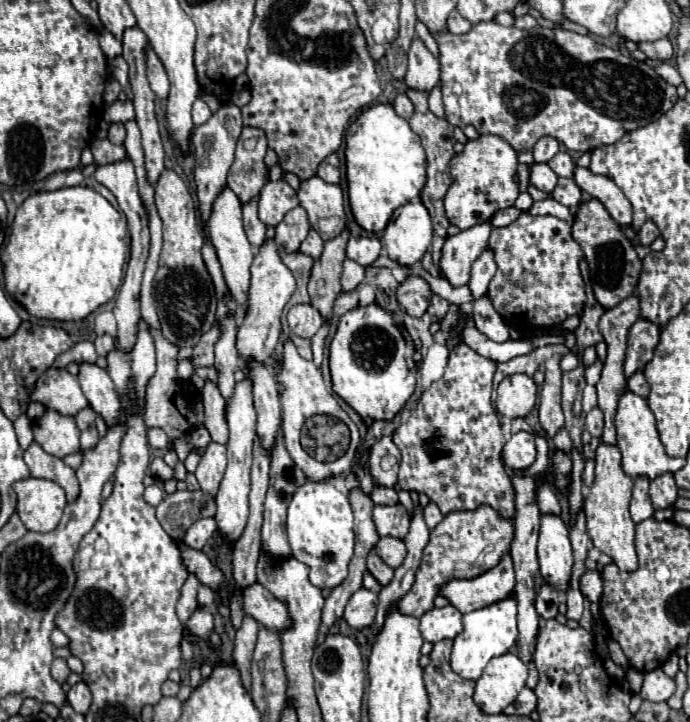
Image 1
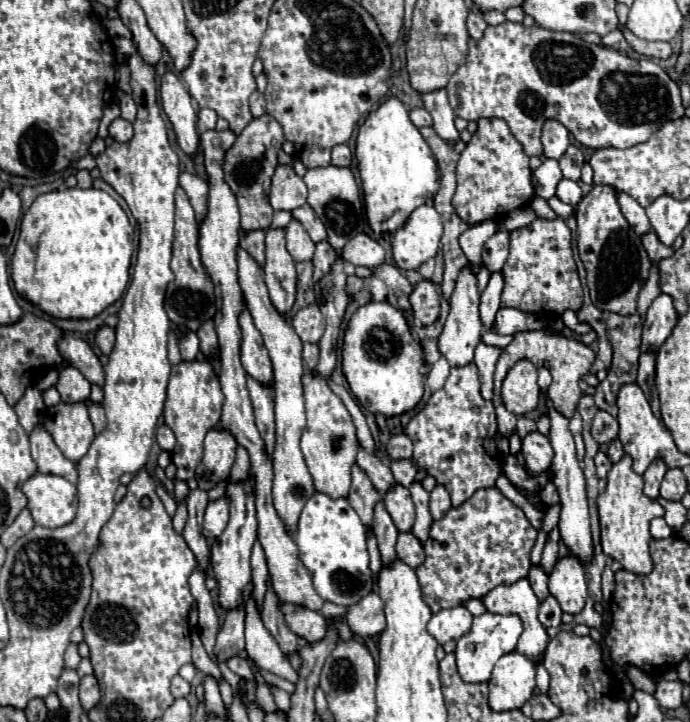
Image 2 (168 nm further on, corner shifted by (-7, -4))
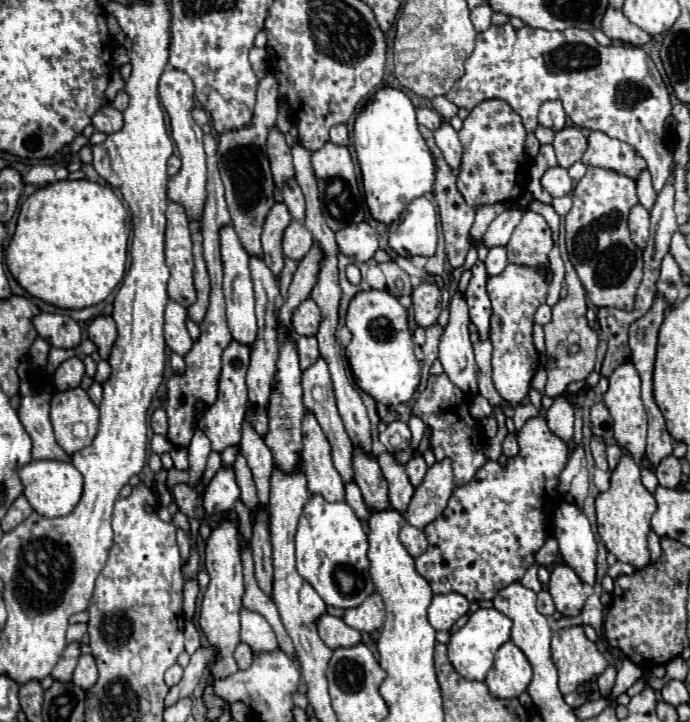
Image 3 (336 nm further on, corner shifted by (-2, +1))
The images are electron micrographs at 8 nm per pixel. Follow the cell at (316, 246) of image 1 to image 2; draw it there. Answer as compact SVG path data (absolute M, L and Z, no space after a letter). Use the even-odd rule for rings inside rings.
M304 204L296 210L292 210L292 216L306 228L306 232L310 234L310 238L314 242L320 242L320 240L326 240L326 230L324 230L324 224L320 222L320 218L316 216L316 212L310 208L310 204Z

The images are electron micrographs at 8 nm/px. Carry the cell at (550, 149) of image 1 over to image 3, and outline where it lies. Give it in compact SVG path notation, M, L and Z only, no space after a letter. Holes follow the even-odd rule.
M547 101L543 103L541 111L539 111L539 125L543 127L549 127L553 129L555 133L561 131L565 127L565 111L563 111L563 105L559 101Z

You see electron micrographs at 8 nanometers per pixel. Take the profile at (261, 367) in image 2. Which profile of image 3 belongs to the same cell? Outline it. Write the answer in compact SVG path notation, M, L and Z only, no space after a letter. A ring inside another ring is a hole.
M231 225L221 229L221 257L223 257L223 293L225 293L225 305L227 305L227 321L229 331L233 339L241 345L253 347L257 339L257 319L255 319L255 297L253 297L253 283L249 275L249 253L239 243L239 237L235 235L235 229Z

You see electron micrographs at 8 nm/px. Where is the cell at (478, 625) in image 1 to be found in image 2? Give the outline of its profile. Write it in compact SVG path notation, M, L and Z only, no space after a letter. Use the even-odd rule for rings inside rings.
M484 612L482 616L476 616L470 632L458 640L458 646L454 652L462 680L464 682L488 682L496 660L500 656L516 650L516 642L520 638L520 634L522 634L522 620L514 614L500 616L500 614Z

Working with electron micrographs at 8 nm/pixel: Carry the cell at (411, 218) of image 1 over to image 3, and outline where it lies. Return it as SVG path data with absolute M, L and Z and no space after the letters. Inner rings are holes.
M419 197L405 207L405 217L389 227L388 244L397 255L413 257L435 255L437 247L437 211L431 199Z

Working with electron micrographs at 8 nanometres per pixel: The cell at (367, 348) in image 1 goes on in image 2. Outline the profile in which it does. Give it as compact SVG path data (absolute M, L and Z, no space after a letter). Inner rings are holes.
M372 300L352 314L344 334L342 370L360 406L384 416L400 416L412 410L424 394L422 368L422 348L412 340L400 310L388 302Z

